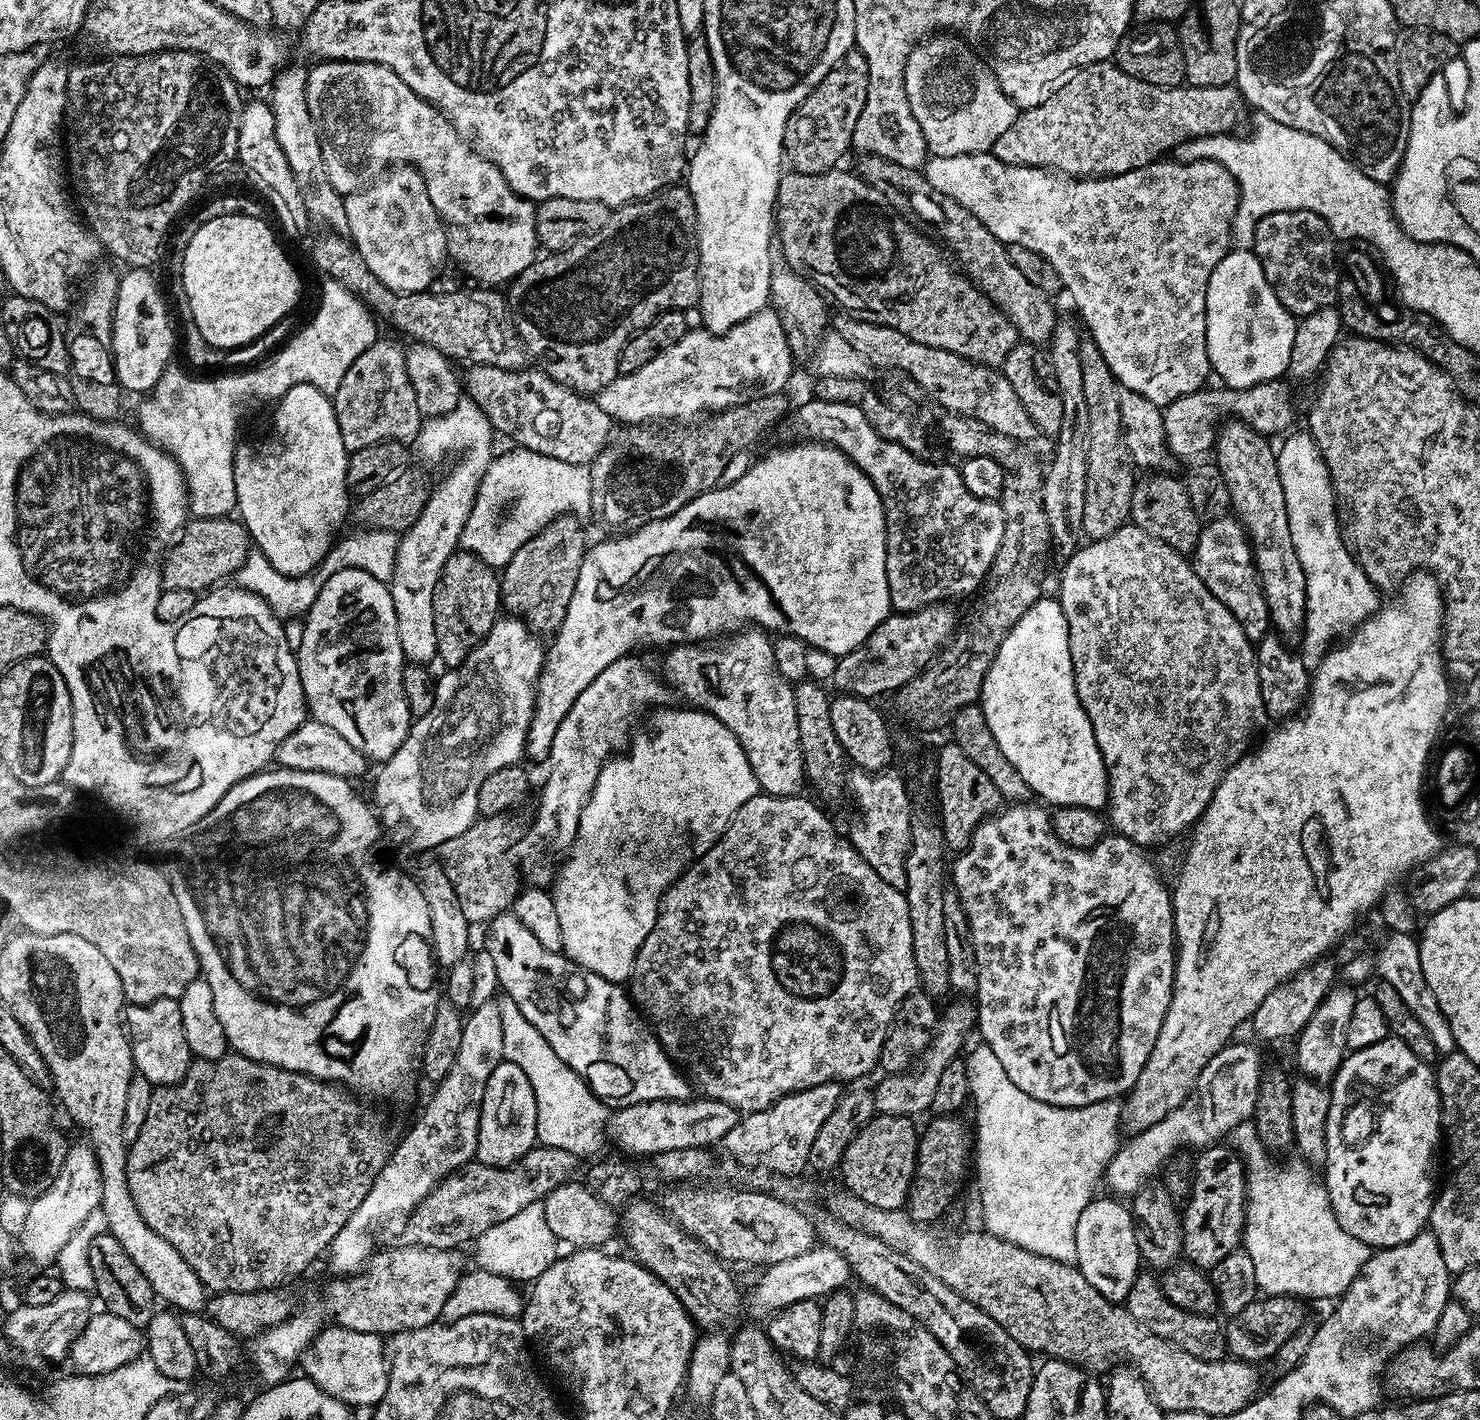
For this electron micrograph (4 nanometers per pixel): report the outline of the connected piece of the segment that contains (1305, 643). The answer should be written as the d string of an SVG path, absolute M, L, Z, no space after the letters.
M1307 430L1290 435L1283 437L1284 445L1279 445L1276 461L1278 462L1278 478L1286 494L1286 518L1290 518L1290 538L1294 538L1294 550L1306 576L1307 612L1304 619L1304 631L1300 639L1302 648L1299 648L1298 654L1302 658L1303 665L1309 672L1313 672L1320 665L1321 658L1325 656L1333 642L1360 627L1373 613L1379 611L1382 601L1379 600L1381 599L1379 591L1374 588L1365 571L1358 566L1347 547L1341 517L1340 520L1336 517L1338 497L1328 496L1328 485L1332 483L1332 475L1328 473L1328 467L1324 464L1320 447L1316 445L1311 432Z

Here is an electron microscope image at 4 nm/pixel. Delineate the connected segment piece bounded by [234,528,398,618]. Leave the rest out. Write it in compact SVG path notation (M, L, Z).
M368 528L356 530L353 536L337 539L319 568L311 574L285 574L274 570L274 566L260 553L259 550L249 551L248 557L238 571L234 574L234 580L239 587L247 592L253 592L262 597L272 608L272 613L281 618L287 616L303 617L310 610L314 598L320 592L320 587L334 574L343 568L361 568L366 574L374 574L374 578L388 582L392 579L394 570L394 558L396 557L396 545L398 536L395 531L387 528Z

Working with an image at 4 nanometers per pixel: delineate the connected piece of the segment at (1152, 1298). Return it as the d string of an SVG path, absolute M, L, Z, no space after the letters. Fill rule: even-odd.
M1141 1271L1134 1278L1134 1286L1130 1286L1130 1294L1126 1307L1142 1326L1149 1328L1158 1338L1166 1338L1174 1346L1186 1350L1186 1354L1194 1354L1199 1360L1223 1360L1228 1352L1228 1343L1224 1337L1225 1325L1215 1320L1215 1315L1190 1313L1179 1306L1174 1306L1170 1298L1163 1293L1161 1281L1151 1271Z

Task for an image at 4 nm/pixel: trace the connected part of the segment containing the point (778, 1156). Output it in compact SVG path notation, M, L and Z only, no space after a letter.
M839 1083L817 1084L815 1088L802 1088L780 1097L771 1108L761 1112L749 1112L737 1119L736 1125L725 1134L722 1148L732 1160L737 1160L745 1170L763 1170L779 1176L800 1176L803 1168L810 1164L814 1138L822 1130L830 1110L842 1095Z

